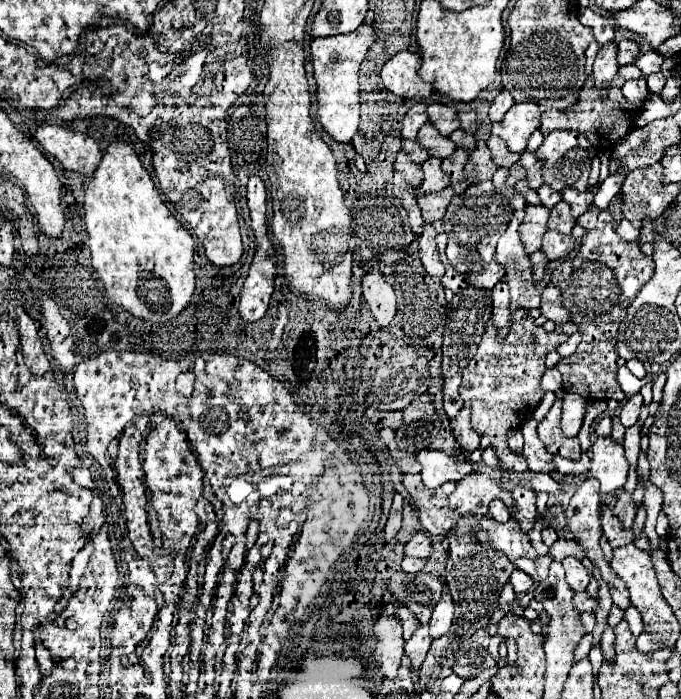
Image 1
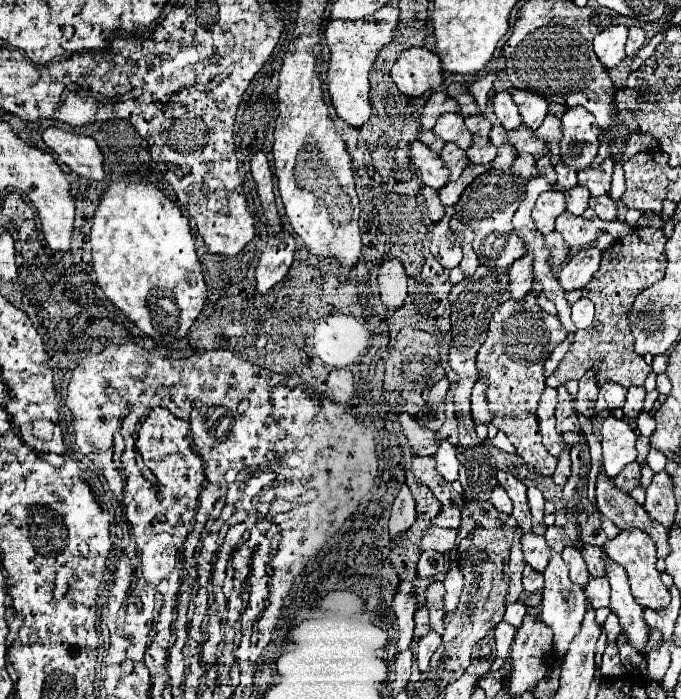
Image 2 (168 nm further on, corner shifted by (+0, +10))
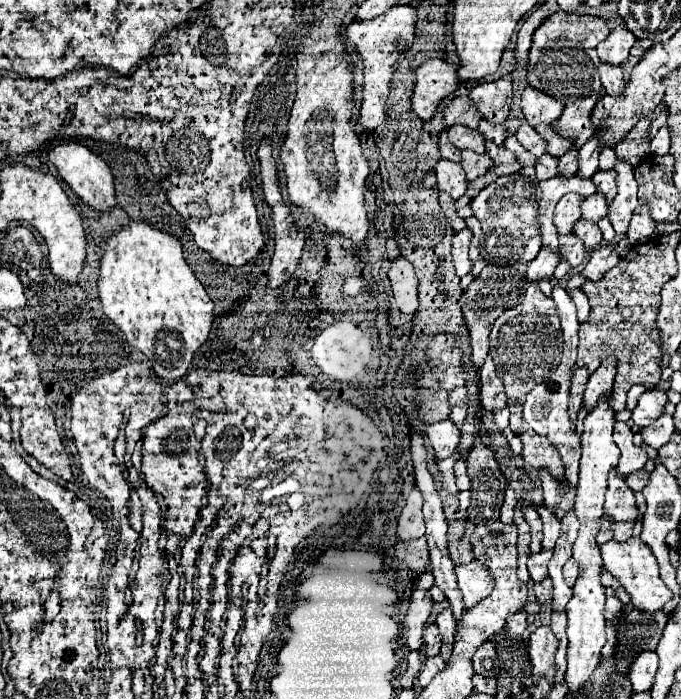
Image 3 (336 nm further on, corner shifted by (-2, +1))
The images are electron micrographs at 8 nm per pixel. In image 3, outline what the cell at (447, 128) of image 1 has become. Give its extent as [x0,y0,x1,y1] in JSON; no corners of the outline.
[468,74,512,124]

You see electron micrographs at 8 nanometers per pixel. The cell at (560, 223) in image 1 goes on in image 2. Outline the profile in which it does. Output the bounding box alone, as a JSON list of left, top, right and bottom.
[566,187,590,215]

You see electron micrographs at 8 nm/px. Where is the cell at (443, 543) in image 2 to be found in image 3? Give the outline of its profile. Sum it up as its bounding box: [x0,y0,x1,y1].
[448,520,474,566]

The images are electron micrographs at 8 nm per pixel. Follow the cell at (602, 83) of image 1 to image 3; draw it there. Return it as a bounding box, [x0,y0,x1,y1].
[596,26,636,66]

